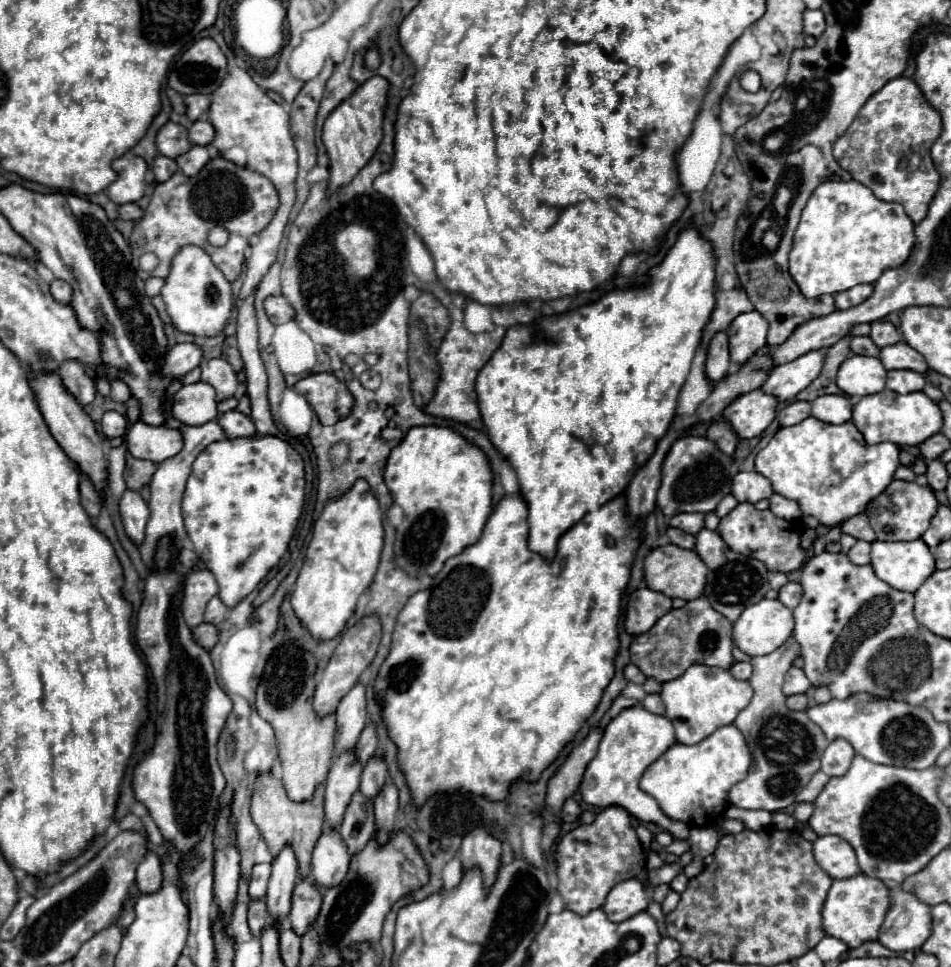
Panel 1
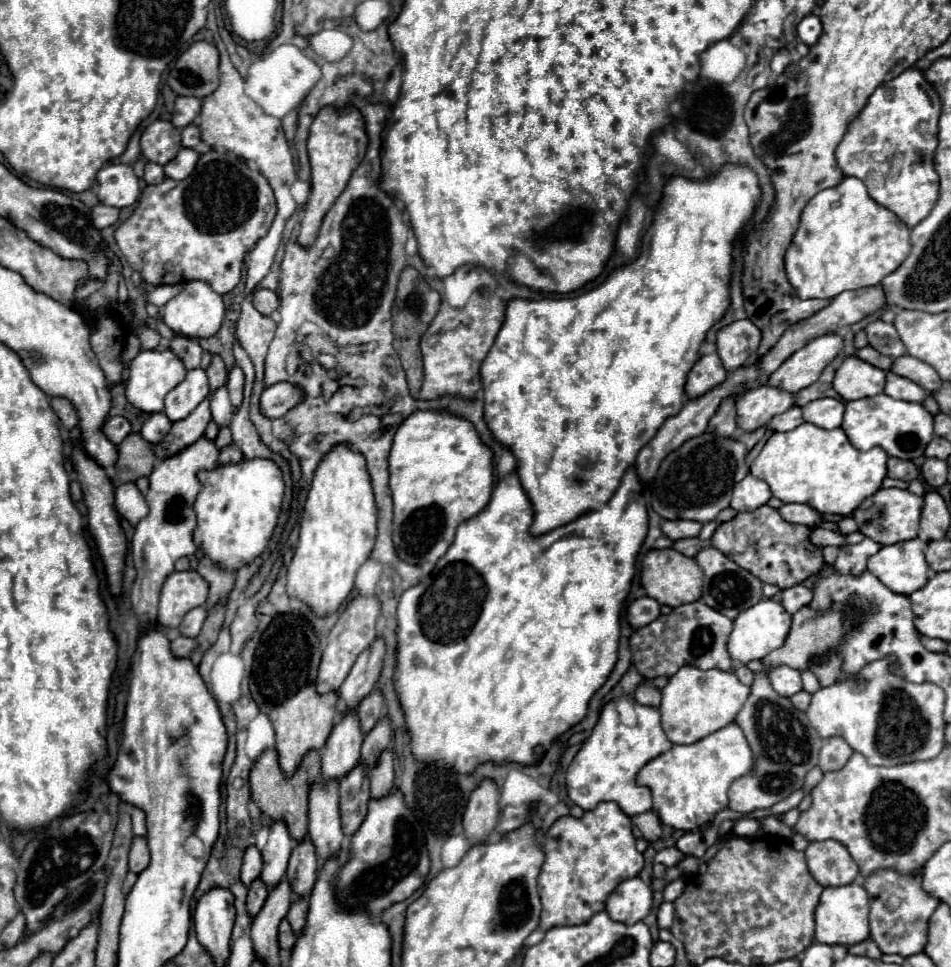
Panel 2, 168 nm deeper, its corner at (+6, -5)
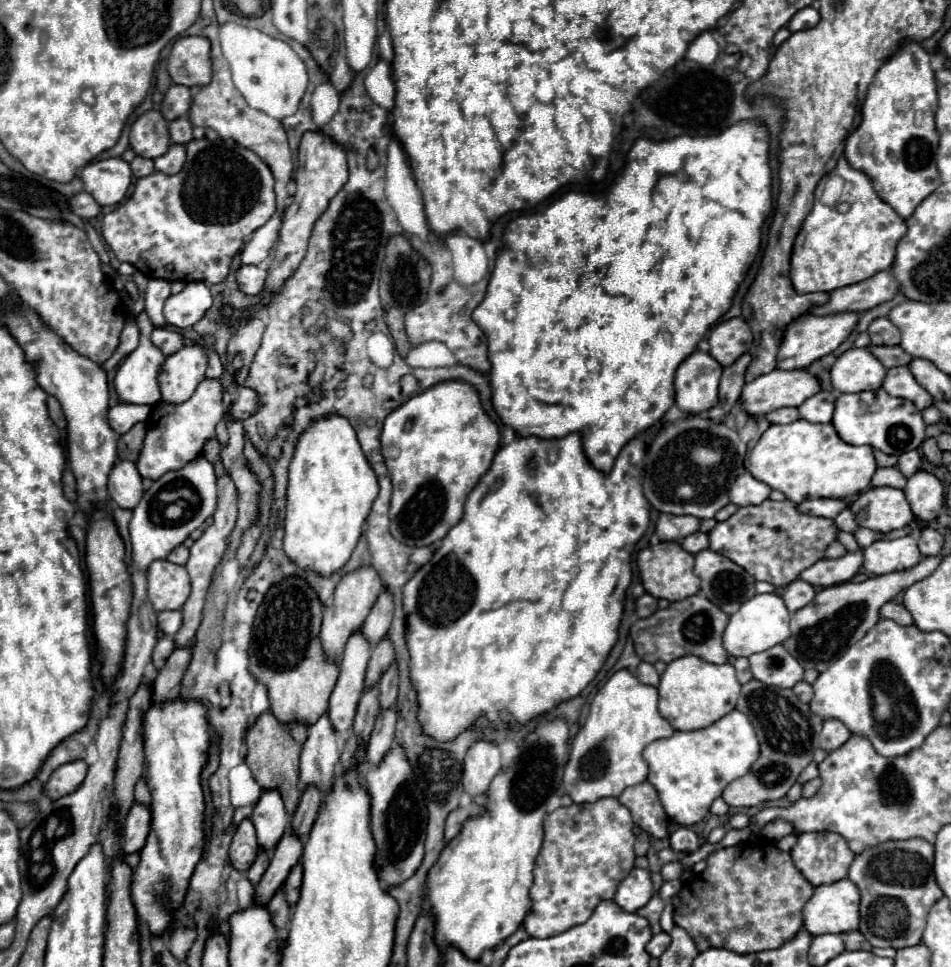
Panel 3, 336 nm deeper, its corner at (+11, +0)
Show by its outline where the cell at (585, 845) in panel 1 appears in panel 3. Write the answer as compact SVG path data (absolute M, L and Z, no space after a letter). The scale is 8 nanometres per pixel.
M614 797L598 799L596 803L572 803L568 807L558 807L544 819L544 845L536 857L534 865L534 885L530 889L532 909L524 919L524 929L530 937L548 937L568 931L568 927L588 921L596 903L604 899L614 899L616 887L634 867L634 821L630 811Z

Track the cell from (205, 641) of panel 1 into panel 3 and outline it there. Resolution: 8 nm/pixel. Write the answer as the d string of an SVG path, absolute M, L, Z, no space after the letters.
M162 637L162 639L156 643L154 651L152 651L152 663L154 663L154 667L156 667L156 669L162 669L172 651L174 651L174 641L168 639L168 637Z

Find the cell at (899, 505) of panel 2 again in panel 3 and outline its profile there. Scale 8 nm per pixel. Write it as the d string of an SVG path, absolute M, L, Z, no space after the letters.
M872 487L850 505L860 527L890 533L906 527L914 515L904 491L894 487Z

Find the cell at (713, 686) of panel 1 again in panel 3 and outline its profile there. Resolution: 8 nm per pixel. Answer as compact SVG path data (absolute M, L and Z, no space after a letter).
M684 655L668 663L666 671L658 681L658 711L660 715L678 731L704 729L736 707L740 695L740 683L736 679L736 669L730 663L716 665L708 663L696 655Z

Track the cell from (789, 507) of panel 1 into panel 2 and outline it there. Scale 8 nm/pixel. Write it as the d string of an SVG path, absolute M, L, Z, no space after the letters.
M783 504L779 508L781 512L781 518L791 522L791 524L805 524L805 526L813 526L821 520L821 514L811 510L809 506L805 504Z

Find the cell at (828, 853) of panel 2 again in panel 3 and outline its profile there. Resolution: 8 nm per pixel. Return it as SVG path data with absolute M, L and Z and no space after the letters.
M812 831L812 833L798 833L798 841L790 851L796 869L814 885L828 885L844 879L848 875L848 867L854 861L854 853L848 849L846 841L838 833L830 831Z

